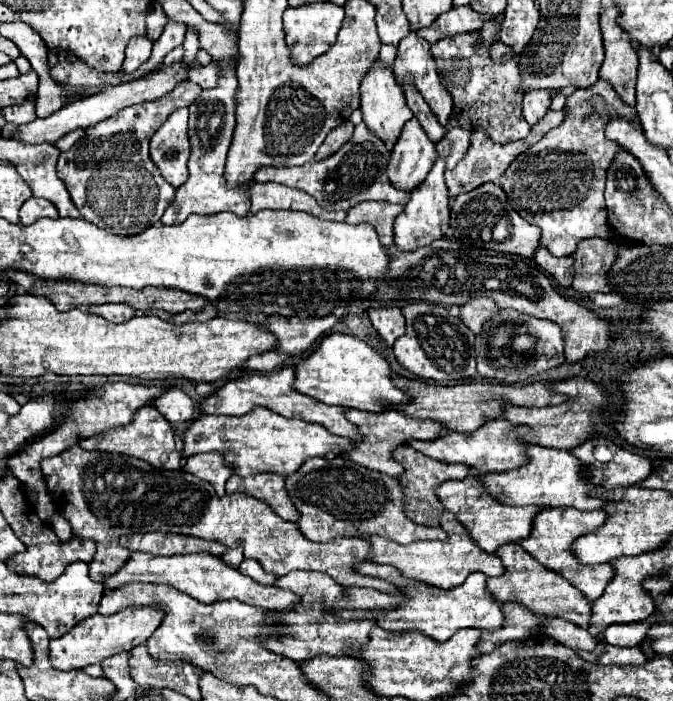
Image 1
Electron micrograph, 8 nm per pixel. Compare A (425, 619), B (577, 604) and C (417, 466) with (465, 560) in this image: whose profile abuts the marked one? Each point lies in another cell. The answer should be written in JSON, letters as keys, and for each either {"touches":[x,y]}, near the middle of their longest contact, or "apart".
{"A":{"touches":[424,582]},"B":{"touches":[502,565]},"C":{"touches":[440,517]}}

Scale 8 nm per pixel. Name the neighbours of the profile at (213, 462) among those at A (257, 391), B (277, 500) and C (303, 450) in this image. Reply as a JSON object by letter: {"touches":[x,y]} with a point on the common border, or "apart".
{"A":"apart","B":{"touches":[226,482]},"C":{"touches":[219,454]}}

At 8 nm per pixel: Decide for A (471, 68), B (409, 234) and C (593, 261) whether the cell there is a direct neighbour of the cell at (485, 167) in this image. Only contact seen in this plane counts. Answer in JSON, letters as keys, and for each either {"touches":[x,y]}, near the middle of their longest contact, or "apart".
{"A":{"touches":[496,141]},"B":{"touches":[446,185]},"C":"apart"}

